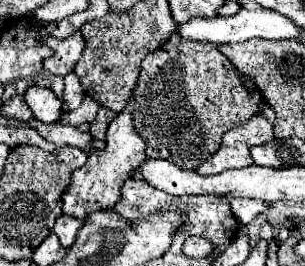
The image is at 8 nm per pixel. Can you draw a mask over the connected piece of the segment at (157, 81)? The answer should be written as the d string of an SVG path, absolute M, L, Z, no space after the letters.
M173 33L169 41L159 51L149 53L141 65L141 75L135 87L133 125L147 145L145 153L149 159L167 159L181 169L193 171L219 149L221 137L227 129L259 113L261 105L263 95L257 85L249 77L241 75L217 45L209 45L207 41L189 41L179 33Z

